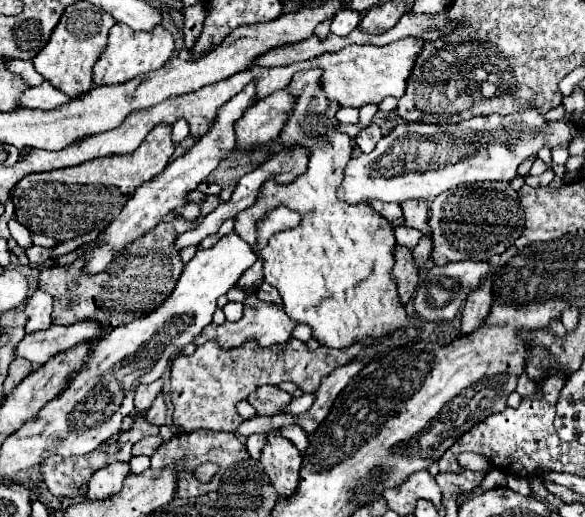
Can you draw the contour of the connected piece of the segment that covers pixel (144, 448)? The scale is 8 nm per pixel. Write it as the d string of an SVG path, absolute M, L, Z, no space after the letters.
M161 434L157 436L149 436L149 438L143 438L139 444L133 446L133 456L139 456L139 454L145 454L145 456L151 456L155 452L155 448L163 442Z

